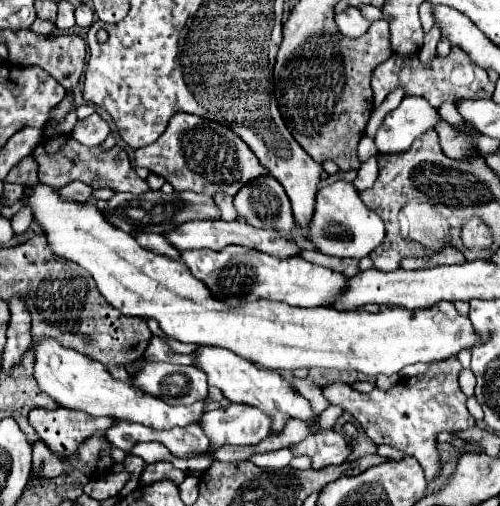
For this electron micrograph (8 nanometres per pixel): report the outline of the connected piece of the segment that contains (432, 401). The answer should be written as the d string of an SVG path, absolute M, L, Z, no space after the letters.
M451 357L447 361L433 363L423 375L401 379L389 391L374 388L370 393L364 394L355 391L349 383L333 381L323 387L323 395L331 405L339 405L343 411L349 411L359 421L363 431L373 439L375 445L387 443L399 449L401 453L415 457L421 463L427 481L431 483L441 473L437 435L441 431L459 431L475 425L475 419L469 415L465 407L467 395L461 391L457 383L459 371L461 363L455 357Z

